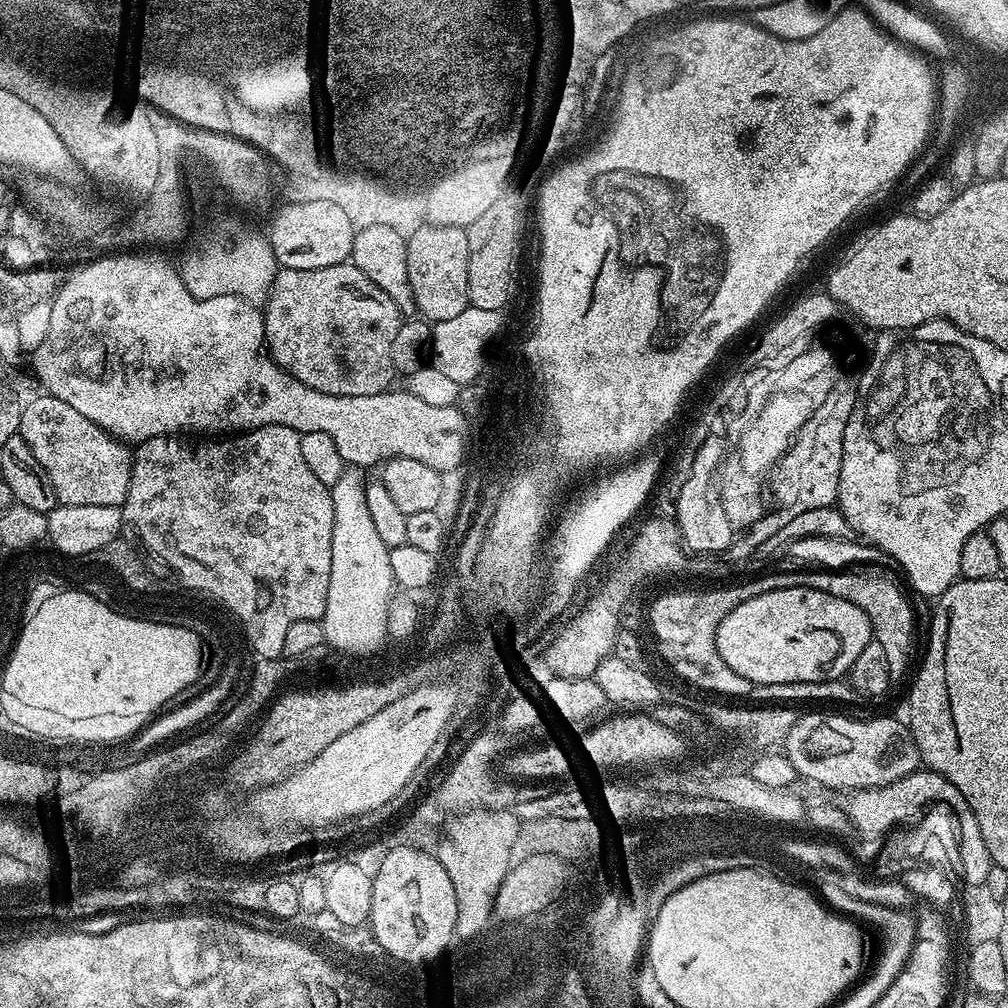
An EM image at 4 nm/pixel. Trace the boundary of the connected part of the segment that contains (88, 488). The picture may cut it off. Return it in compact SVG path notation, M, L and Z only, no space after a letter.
M39 394L32 401L25 403L20 409L20 431L18 435L25 440L26 445L30 448L30 452L34 454L38 462L41 463L42 470L45 471L46 478L52 487L57 501L61 504L69 504L70 506L114 506L120 508L126 498L126 490L130 490L130 470L132 469L133 449L129 447L125 441L118 440L106 430L102 430L102 426L98 426L94 422L90 422L90 418L78 414L78 410L74 410L74 406L70 406L67 402L62 402L62 398L54 398L47 394Z

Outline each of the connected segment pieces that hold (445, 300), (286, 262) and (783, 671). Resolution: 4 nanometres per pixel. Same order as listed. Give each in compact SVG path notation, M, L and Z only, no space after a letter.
M425 223L415 233L407 237L406 274L412 291L411 303L421 317L429 322L457 317L466 310L468 302L468 251L466 250L467 231L453 225Z
M330 202L285 203L266 229L268 245L280 268L318 270L322 266L345 263L352 254L354 225L352 220Z
M805 587L772 590L770 593L758 594L756 598L746 598L746 602L734 606L734 610L730 610L730 614L726 614L726 618L722 618L722 622L716 631L716 645L718 652L722 654L722 660L726 662L726 666L730 666L730 670L734 670L734 674L742 674L742 678L746 678L752 685L764 683L826 683L828 680L840 680L847 677L856 664L856 660L864 651L869 649L869 644L873 639L872 627L867 614L858 606L854 606L854 602L846 602L846 598L826 594L822 589L814 590Z

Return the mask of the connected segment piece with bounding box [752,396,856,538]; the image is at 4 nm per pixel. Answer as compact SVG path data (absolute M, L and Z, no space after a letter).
M836 396L836 400L826 398L825 404L818 410L814 410L813 416L801 426L800 432L795 435L791 448L777 462L770 475L770 492L774 497L776 508L763 522L755 524L752 528L753 533L760 535L760 538L767 537L776 531L790 518L798 518L805 510L818 510L818 506L833 507L836 504L838 494L838 482L840 481L840 471L842 470L842 442L846 434L846 422L850 418L848 404L856 404L856 396Z

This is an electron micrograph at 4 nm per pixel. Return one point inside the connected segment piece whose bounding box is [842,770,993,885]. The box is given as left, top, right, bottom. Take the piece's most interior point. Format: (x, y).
(877, 811)

